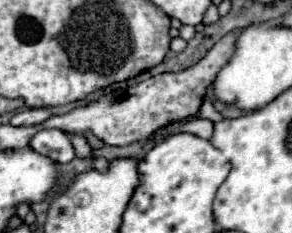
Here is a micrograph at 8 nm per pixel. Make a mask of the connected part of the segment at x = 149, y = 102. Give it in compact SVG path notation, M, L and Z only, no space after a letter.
M235 32L223 36L223 40L219 40L201 62L197 62L195 66L191 66L183 72L157 74L157 76L151 76L137 84L123 84L119 88L105 92L95 102L77 106L63 116L51 116L49 120L45 120L43 124L39 124L35 128L59 128L63 132L79 134L79 136L85 136L85 132L93 132L97 138L101 138L105 144L111 144L111 146L127 146L131 142L145 140L159 128L167 126L169 122L183 120L183 118L197 114L197 110L203 102L205 90L209 88L211 80L215 78L215 72L219 72L219 68L223 66L223 60L227 60L227 56L231 56L233 42L235 42Z

